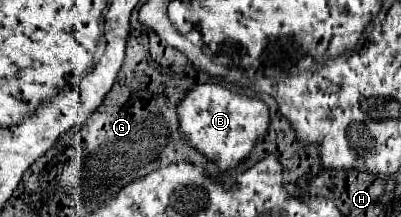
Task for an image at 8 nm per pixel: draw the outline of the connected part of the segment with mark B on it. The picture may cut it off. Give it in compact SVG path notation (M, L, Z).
M197 84L177 106L179 112L179 122L181 122L181 132L187 136L187 140L205 156L209 156L211 160L217 160L221 170L233 168L237 166L255 146L255 142L259 138L265 136L267 126L269 126L269 110L265 106L265 102L257 100L257 98L245 98L239 96L219 84Z

